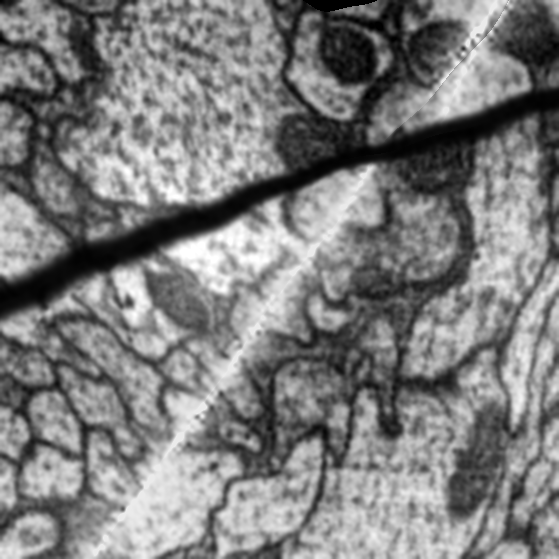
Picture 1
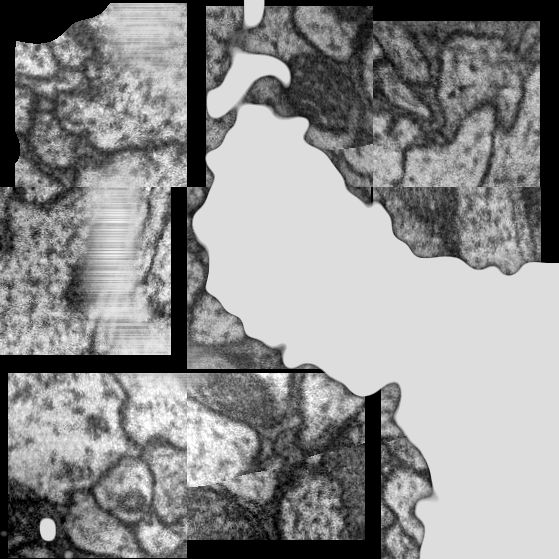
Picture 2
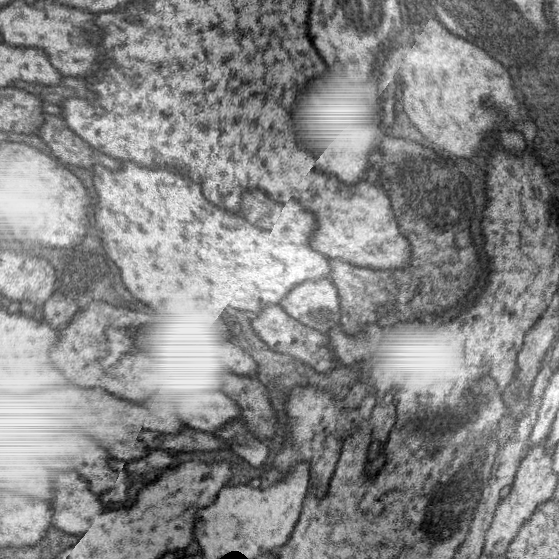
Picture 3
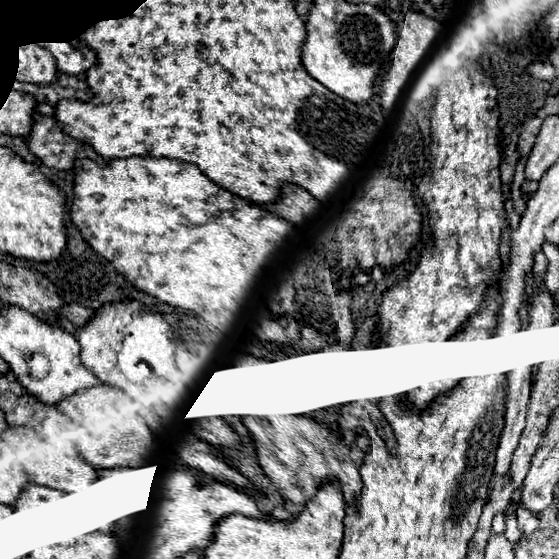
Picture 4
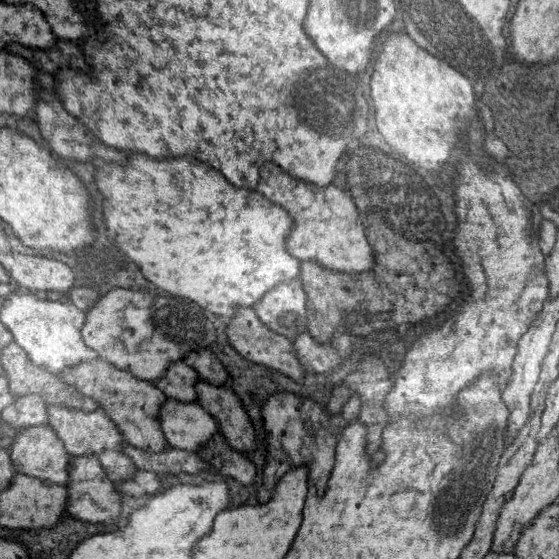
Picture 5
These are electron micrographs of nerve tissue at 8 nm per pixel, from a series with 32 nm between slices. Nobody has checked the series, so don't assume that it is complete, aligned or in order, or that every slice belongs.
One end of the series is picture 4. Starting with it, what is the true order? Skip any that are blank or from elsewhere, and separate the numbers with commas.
4, 2, 1, 5, 3

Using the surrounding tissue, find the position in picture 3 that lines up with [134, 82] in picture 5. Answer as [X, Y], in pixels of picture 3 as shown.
[133, 102]

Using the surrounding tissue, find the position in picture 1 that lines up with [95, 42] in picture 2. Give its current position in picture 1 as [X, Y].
[88, 60]

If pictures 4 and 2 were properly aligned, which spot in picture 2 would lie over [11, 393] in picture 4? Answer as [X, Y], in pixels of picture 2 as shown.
[397, 542]

